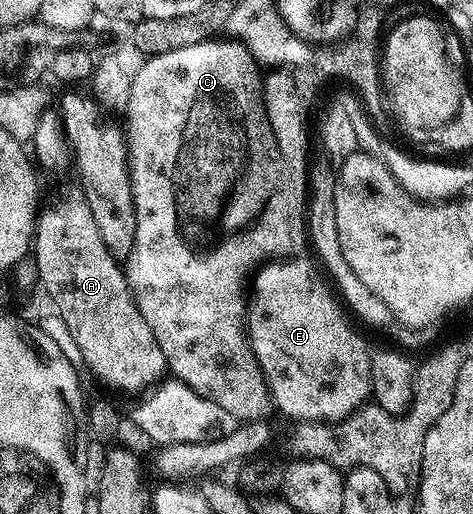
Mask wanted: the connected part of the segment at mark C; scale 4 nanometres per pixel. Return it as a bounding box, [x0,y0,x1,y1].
[122,36,302,423]

